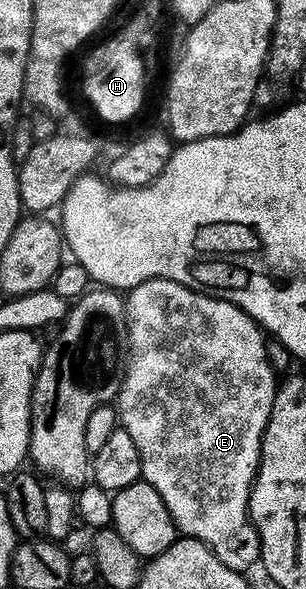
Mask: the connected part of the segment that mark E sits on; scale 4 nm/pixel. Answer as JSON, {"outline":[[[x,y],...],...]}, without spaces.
{"outline":[[[149,280],[148,282],[144,282],[140,286],[129,289],[124,303],[126,306],[126,343],[128,345],[128,351],[126,354],[124,371],[122,373],[122,385],[120,386],[120,390],[116,397],[116,416],[120,421],[121,428],[130,435],[132,442],[136,442],[136,450],[140,454],[140,462],[142,463],[142,480],[145,481],[145,483],[151,484],[151,486],[153,486],[156,490],[156,494],[160,494],[160,498],[164,502],[164,506],[170,515],[171,525],[173,525],[177,531],[179,528],[179,530],[182,531],[179,533],[181,533],[183,537],[204,542],[212,550],[212,554],[216,554],[216,558],[220,558],[220,562],[224,562],[224,566],[228,566],[237,572],[245,573],[247,568],[260,560],[258,554],[258,535],[254,530],[254,523],[250,520],[250,491],[254,485],[254,475],[258,473],[258,462],[260,460],[260,450],[262,449],[262,435],[268,426],[268,418],[272,414],[272,402],[274,401],[274,394],[276,391],[274,370],[270,366],[269,358],[266,357],[267,337],[264,335],[262,329],[258,327],[258,323],[256,323],[248,314],[244,314],[244,310],[240,310],[240,306],[236,306],[232,302],[221,300],[215,296],[206,296],[203,292],[197,292],[183,284],[177,284],[175,280]]]}

